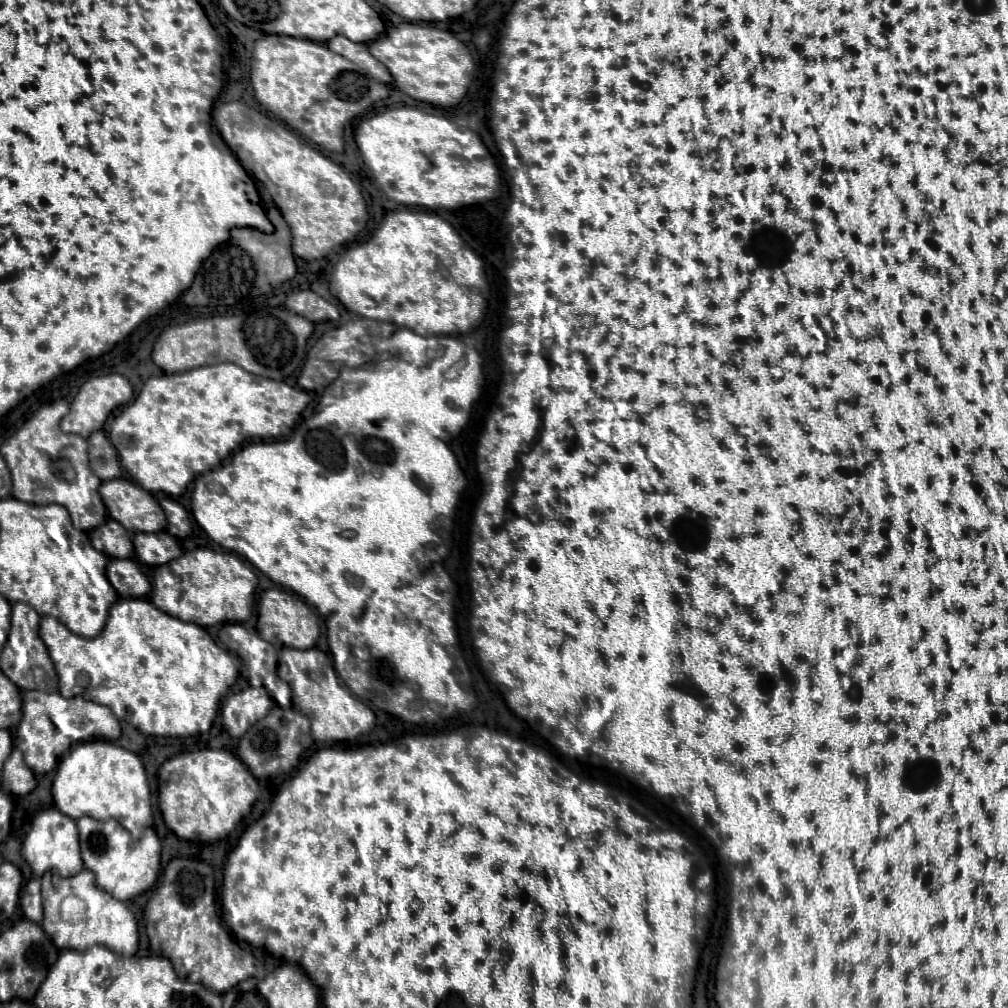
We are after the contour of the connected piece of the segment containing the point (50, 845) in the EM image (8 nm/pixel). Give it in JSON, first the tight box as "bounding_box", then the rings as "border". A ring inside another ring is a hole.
{"bounding_box":[22,808,84,876],"border":[[[48,808],[48,810],[40,812],[34,818],[32,830],[28,832],[28,836],[24,840],[22,856],[26,858],[26,862],[30,864],[30,868],[34,870],[36,876],[42,876],[46,870],[52,870],[58,876],[74,876],[74,872],[80,872],[84,868],[82,856],[78,852],[76,822],[70,816],[58,812],[56,808]]]}

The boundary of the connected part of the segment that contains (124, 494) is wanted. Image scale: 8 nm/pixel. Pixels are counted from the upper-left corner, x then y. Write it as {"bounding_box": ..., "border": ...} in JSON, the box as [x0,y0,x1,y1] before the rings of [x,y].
{"bounding_box":[100,480,166,532],"border":[[[130,480],[102,482],[100,496],[108,514],[130,532],[160,532],[166,528],[166,516],[154,496]]]}

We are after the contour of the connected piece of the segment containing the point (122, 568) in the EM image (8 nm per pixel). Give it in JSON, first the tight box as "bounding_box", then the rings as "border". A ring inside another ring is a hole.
{"bounding_box":[106,558,150,598],"border":[[[114,558],[110,560],[106,574],[120,598],[146,598],[150,592],[150,582],[136,560]]]}

